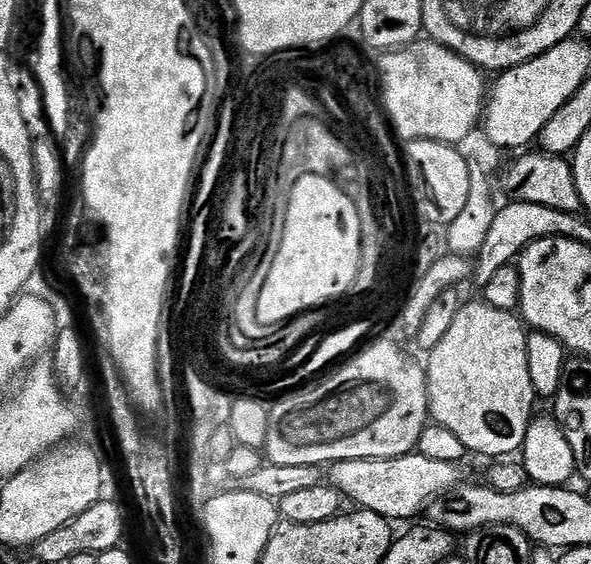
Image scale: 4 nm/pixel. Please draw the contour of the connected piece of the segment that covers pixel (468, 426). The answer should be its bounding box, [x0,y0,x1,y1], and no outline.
[427,300,537,460]

